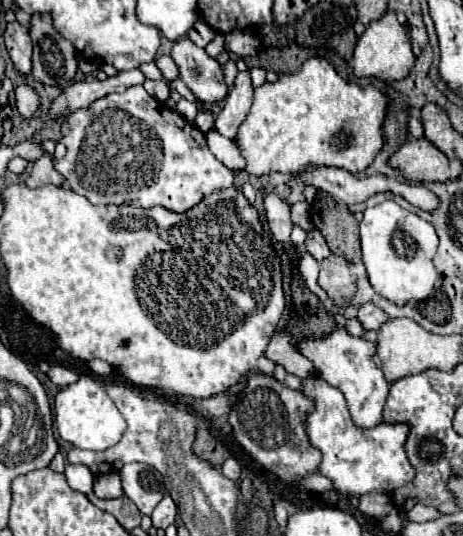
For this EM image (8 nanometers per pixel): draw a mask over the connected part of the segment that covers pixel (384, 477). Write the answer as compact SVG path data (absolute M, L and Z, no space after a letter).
M321 377L303 379L301 393L315 403L313 413L309 413L305 419L305 429L309 443L323 455L317 473L331 479L333 491L353 497L363 497L373 491L389 495L391 491L411 481L411 477L415 477L415 469L411 469L403 449L409 433L407 425L379 423L373 429L357 429L351 421L343 393L327 385L327 381Z

